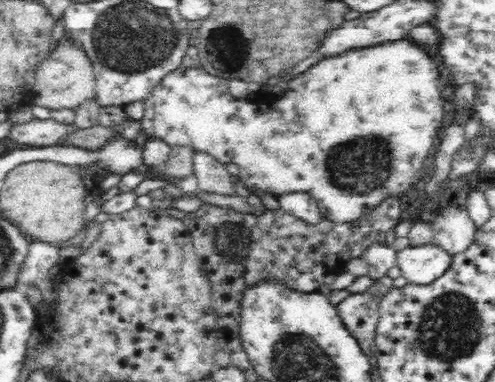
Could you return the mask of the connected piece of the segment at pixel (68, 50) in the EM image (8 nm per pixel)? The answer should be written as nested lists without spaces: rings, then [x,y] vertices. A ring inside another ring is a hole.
[[[68,40],[61,41],[35,69],[35,85],[31,103],[53,109],[75,110],[84,101],[94,99],[96,75],[86,53],[78,46],[72,47]]]

